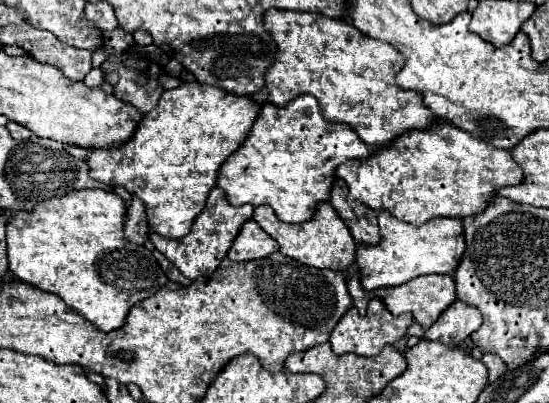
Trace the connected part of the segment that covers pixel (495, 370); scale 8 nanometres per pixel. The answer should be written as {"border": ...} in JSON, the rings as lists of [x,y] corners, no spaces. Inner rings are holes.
{"border":[[[485,353],[483,355],[483,363],[489,369],[489,381],[495,381],[499,375],[505,373],[505,363],[499,359],[499,355],[495,353]]]}

